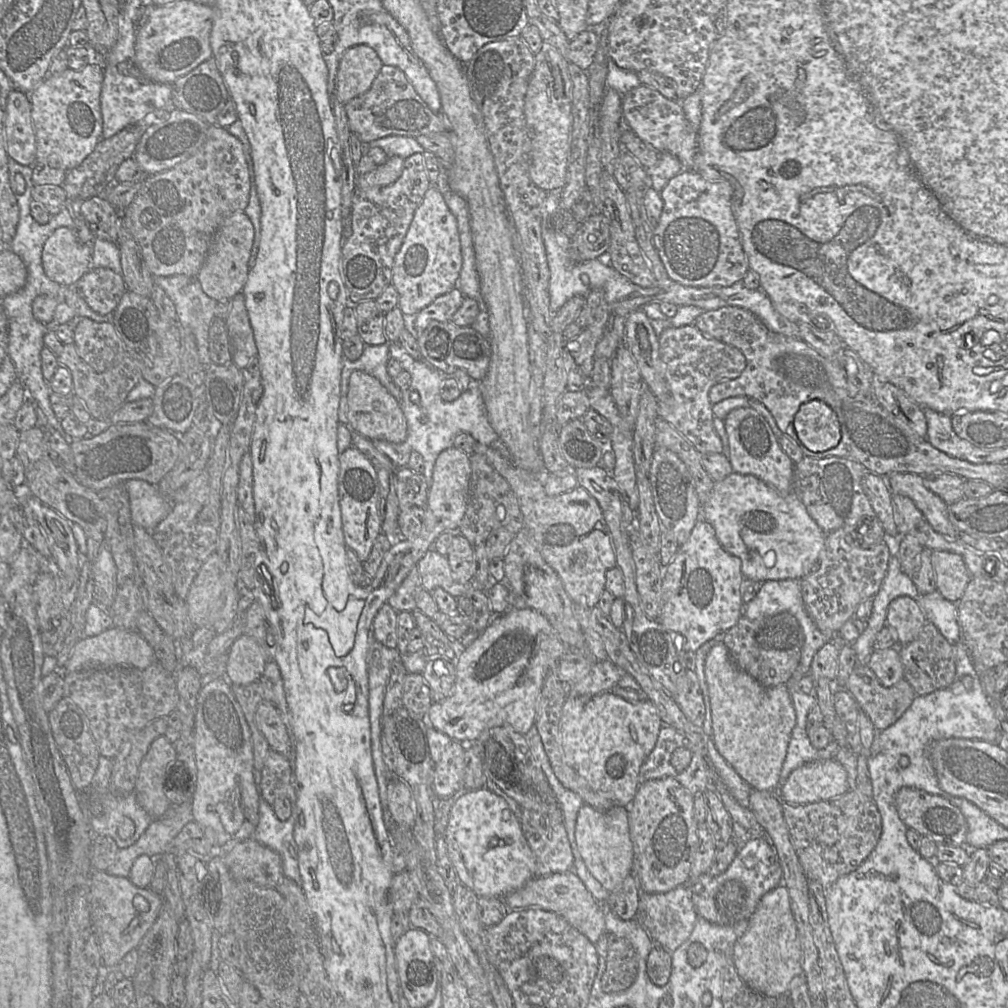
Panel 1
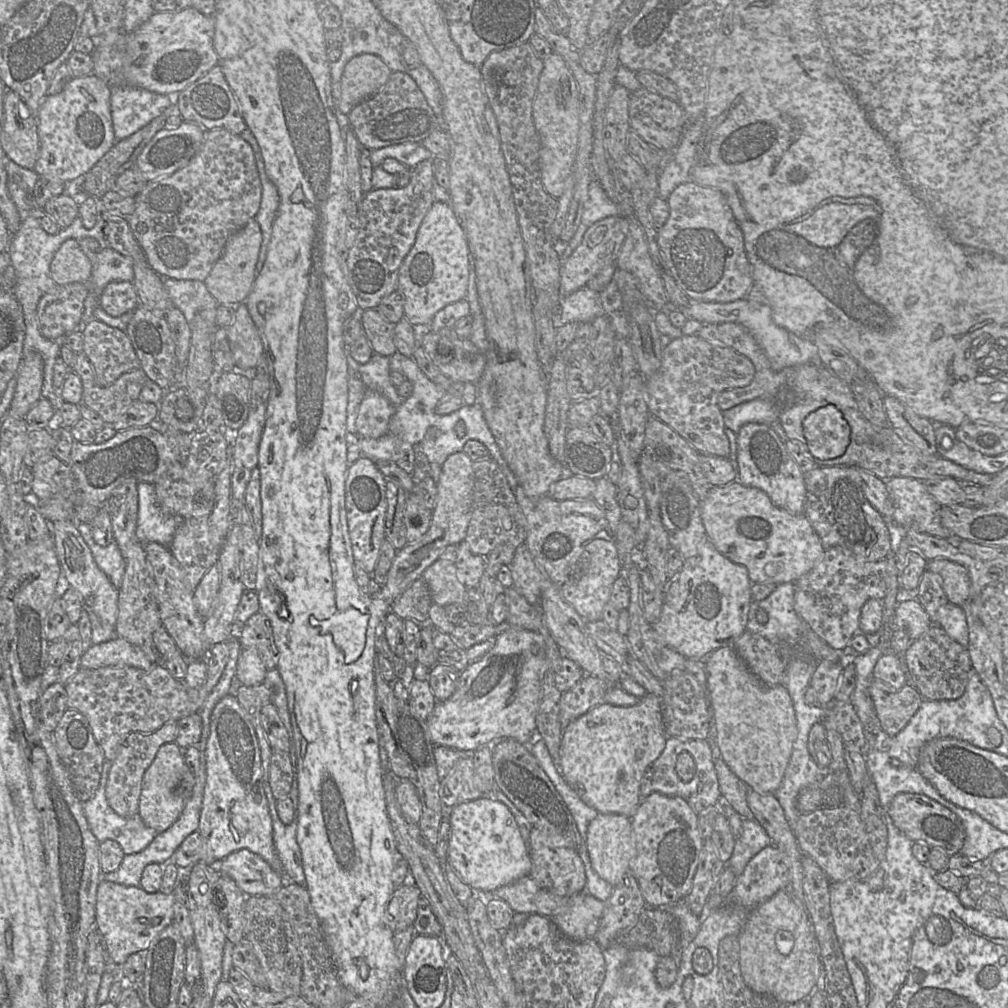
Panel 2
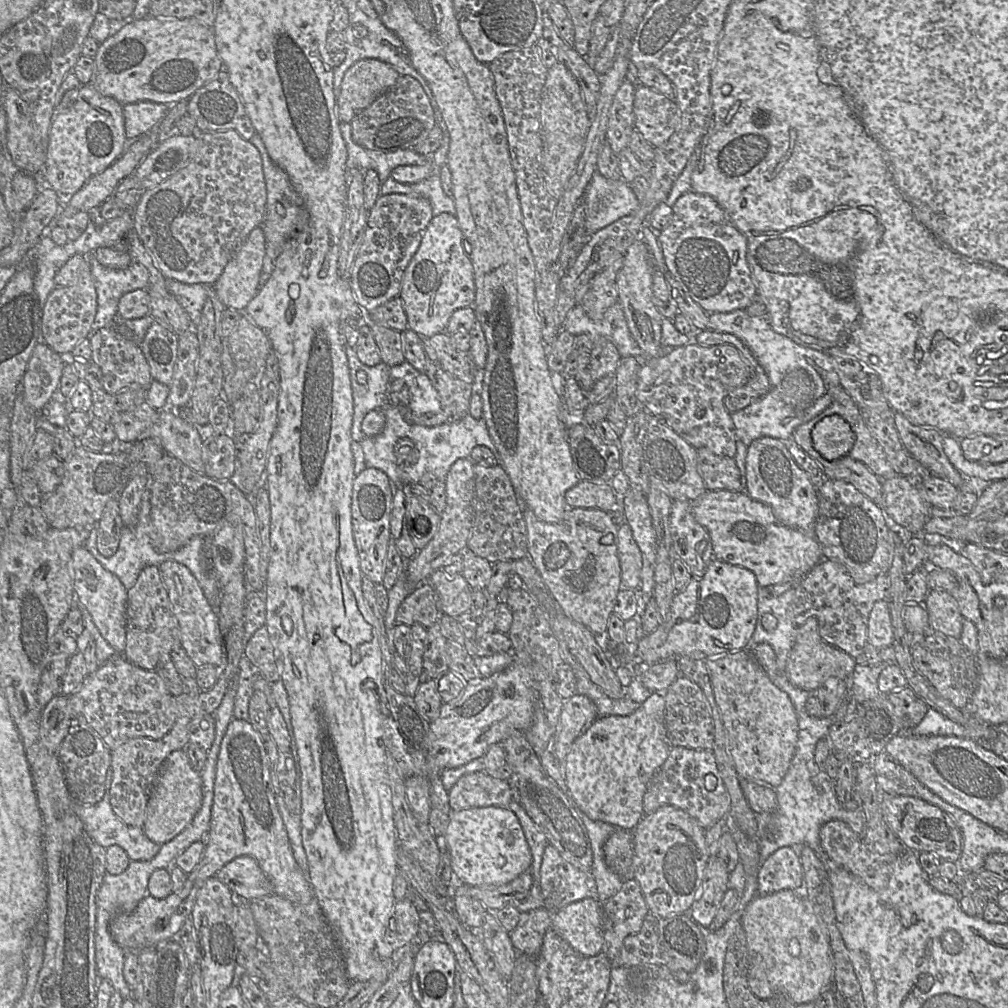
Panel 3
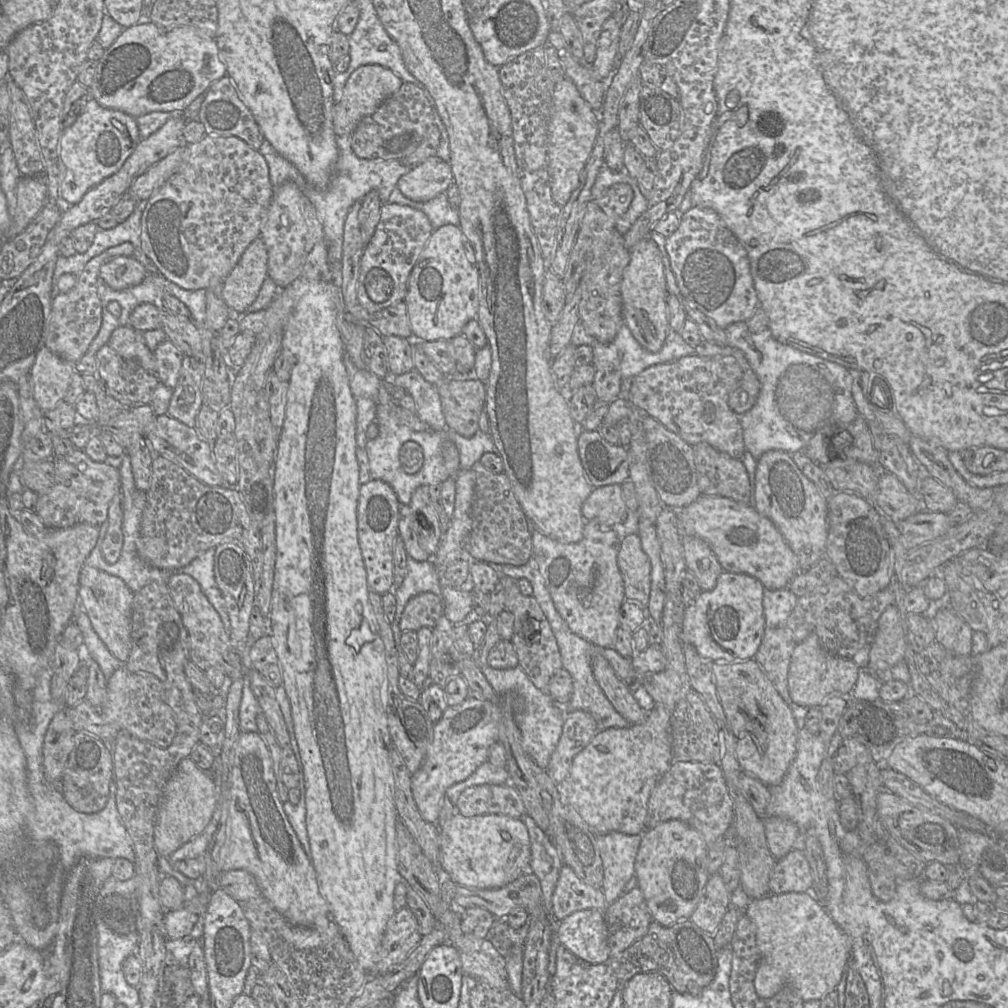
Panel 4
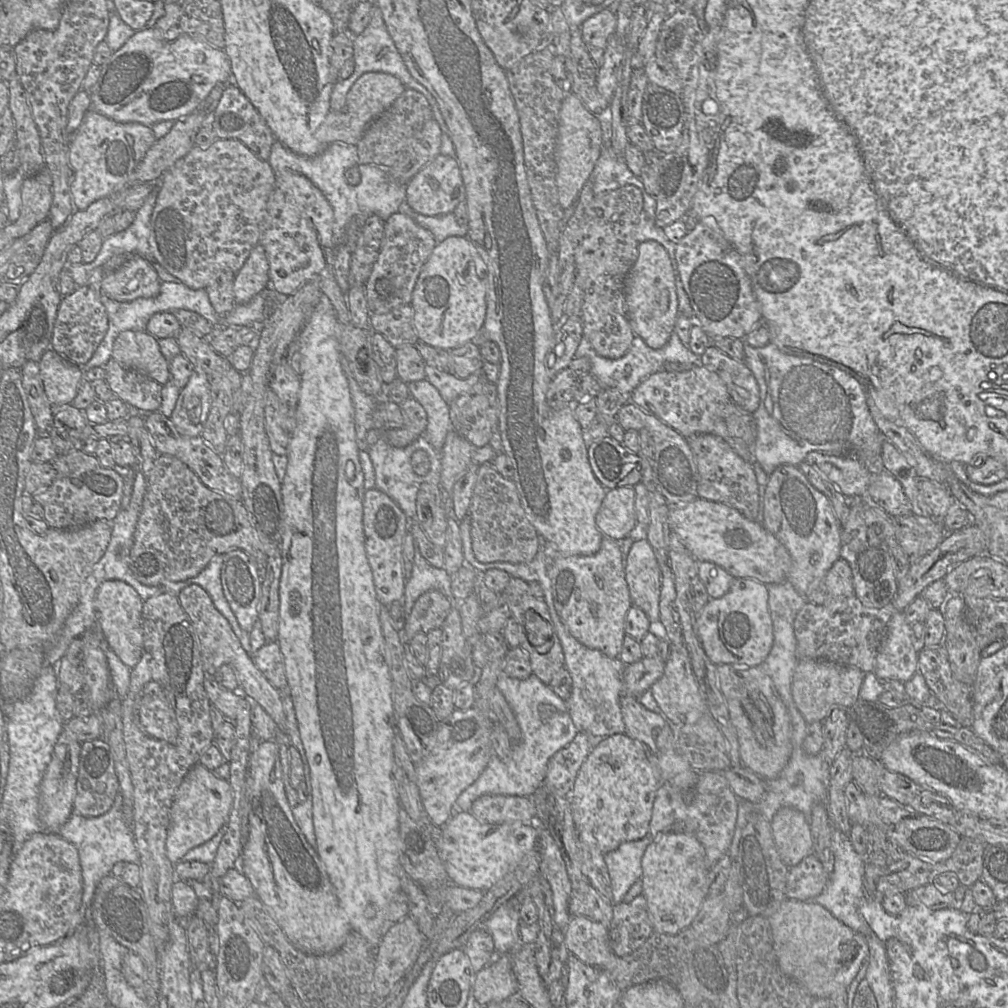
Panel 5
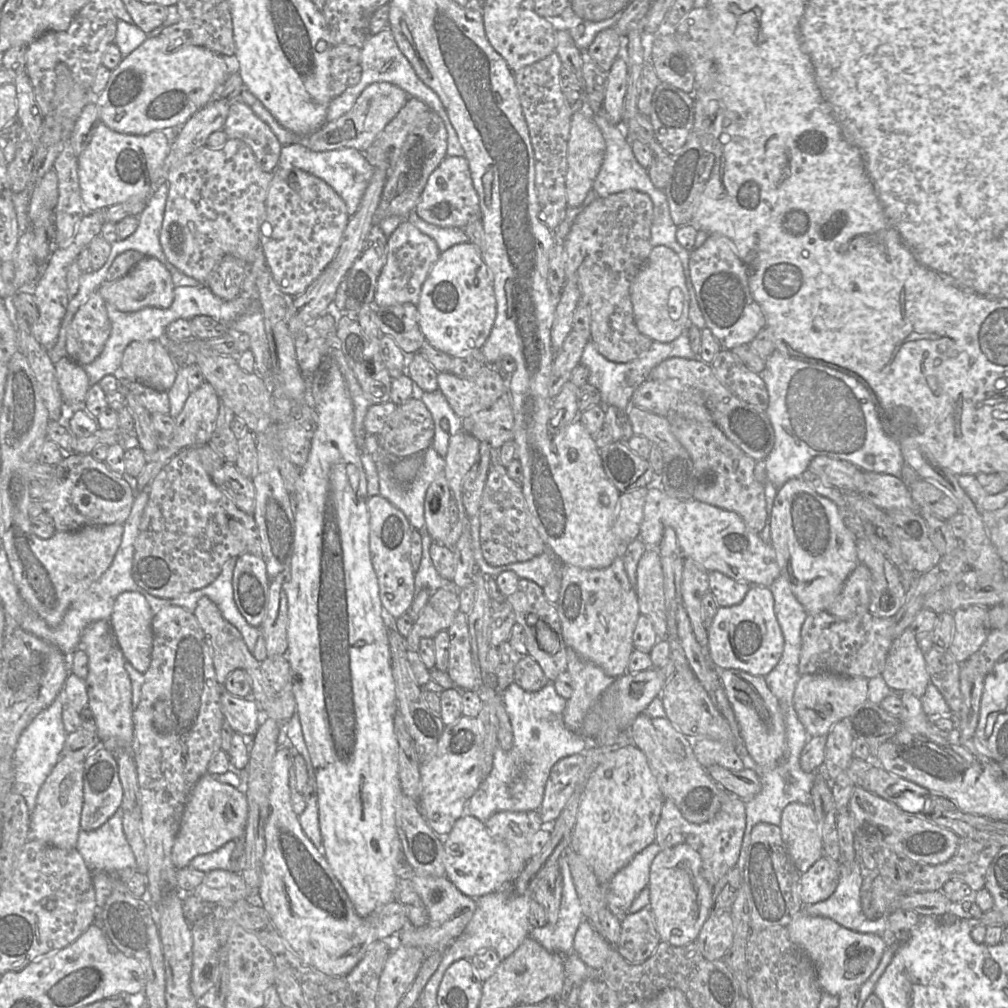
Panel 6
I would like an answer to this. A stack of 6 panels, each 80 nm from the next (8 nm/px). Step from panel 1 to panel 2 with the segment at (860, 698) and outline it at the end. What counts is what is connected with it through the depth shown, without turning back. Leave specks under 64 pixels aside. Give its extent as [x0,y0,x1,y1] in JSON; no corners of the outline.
[869,678,923,737]

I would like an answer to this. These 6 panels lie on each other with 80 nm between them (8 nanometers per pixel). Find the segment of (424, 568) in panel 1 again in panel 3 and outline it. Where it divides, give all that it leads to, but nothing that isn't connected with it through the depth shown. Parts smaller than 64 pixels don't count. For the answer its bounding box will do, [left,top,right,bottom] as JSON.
[428,569,472,619]

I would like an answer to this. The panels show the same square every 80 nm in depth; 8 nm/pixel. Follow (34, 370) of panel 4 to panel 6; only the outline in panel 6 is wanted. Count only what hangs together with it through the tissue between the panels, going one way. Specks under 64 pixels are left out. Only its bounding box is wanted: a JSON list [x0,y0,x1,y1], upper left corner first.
[54,357,89,404]

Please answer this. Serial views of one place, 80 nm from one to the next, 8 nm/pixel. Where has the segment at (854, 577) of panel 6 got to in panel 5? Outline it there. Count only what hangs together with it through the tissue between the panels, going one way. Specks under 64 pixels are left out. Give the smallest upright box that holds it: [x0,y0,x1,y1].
[805,558,855,605]

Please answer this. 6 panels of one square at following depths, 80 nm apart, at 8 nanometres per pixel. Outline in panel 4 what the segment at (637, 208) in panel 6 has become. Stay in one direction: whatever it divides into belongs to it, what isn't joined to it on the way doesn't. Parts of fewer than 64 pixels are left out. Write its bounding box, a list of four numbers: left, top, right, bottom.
[579,183,634,344]

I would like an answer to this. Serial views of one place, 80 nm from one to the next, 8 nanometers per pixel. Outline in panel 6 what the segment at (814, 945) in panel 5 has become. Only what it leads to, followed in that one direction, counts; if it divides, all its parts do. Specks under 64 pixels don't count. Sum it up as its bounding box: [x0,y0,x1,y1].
[786,912,887,996]

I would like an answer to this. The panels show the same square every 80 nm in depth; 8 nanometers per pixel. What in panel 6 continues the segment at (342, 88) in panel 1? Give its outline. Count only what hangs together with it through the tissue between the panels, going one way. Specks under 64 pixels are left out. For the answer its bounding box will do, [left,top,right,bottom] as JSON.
[296,82,408,152]

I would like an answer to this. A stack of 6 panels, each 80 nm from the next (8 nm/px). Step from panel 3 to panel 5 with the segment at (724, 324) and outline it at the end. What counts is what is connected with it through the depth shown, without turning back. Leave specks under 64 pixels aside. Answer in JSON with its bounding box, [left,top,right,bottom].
[744,342,884,475]

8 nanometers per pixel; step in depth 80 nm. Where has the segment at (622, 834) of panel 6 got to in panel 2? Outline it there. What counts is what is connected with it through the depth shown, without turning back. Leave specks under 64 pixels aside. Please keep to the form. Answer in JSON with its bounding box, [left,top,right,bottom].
[560,693,666,818]

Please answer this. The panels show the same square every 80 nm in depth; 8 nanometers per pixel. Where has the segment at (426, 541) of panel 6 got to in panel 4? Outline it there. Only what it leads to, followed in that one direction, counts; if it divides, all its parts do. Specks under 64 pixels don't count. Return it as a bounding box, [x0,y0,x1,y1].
[391,556,441,650]

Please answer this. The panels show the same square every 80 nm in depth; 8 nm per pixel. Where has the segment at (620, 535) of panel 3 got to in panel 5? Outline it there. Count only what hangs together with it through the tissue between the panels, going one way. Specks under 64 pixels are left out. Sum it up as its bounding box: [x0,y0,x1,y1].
[624,539,661,622]

